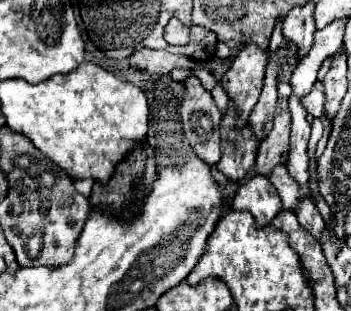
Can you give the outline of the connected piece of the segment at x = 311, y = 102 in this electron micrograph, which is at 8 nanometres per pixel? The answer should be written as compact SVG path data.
M322 82L314 84L312 92L308 92L308 96L304 96L302 104L304 104L308 114L312 114L314 118L322 118L322 110L324 110L324 88L322 88Z

